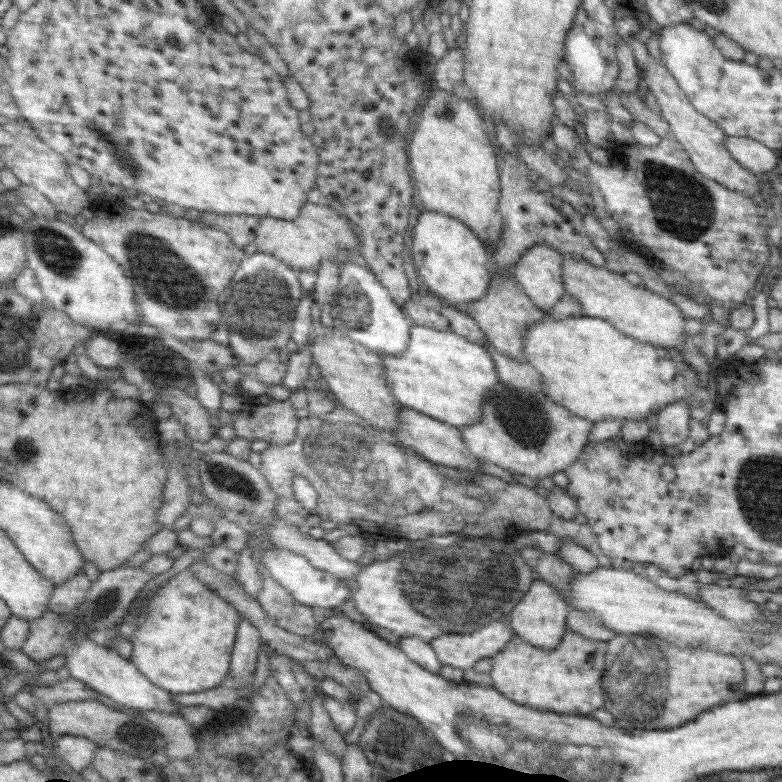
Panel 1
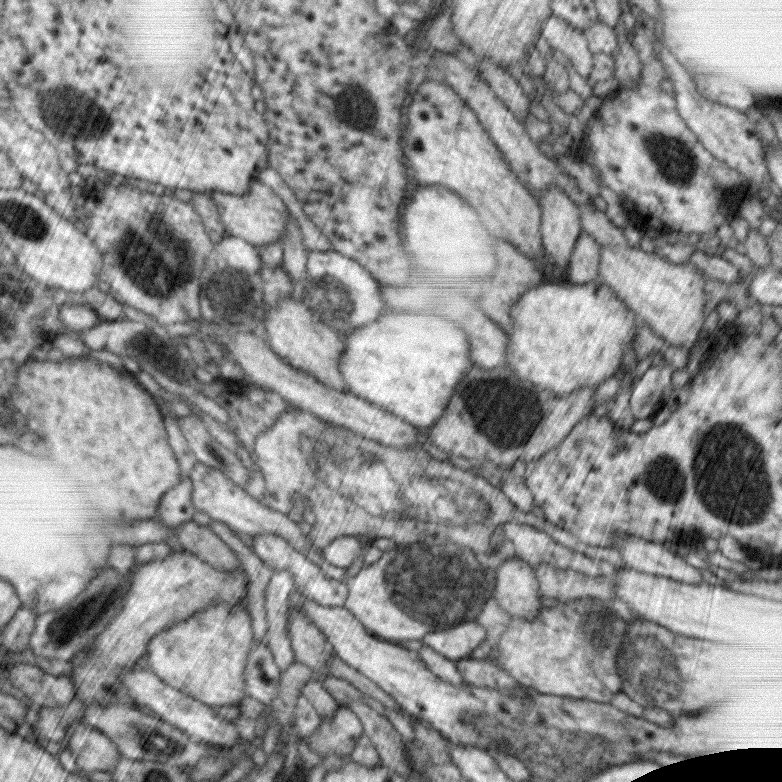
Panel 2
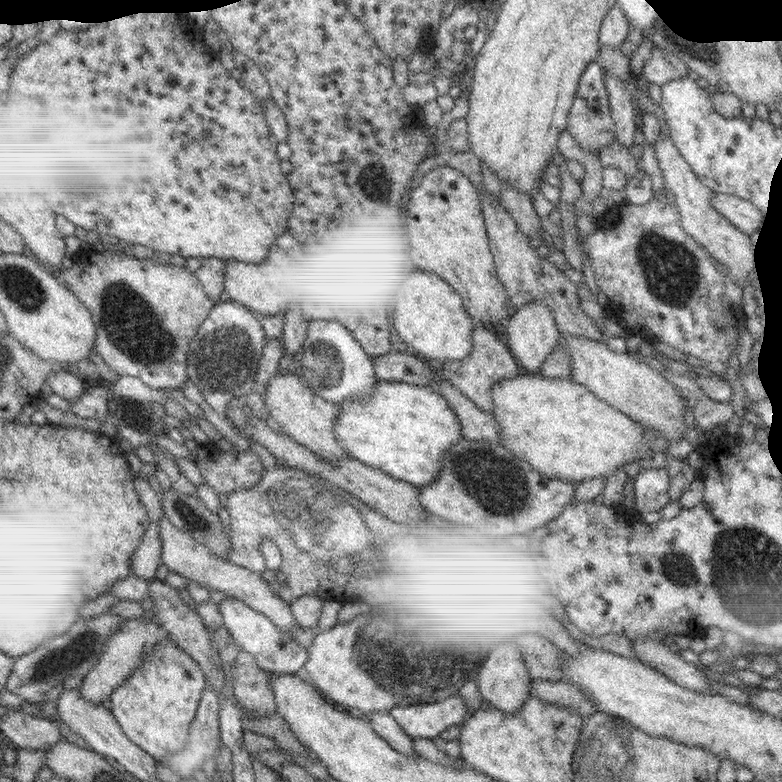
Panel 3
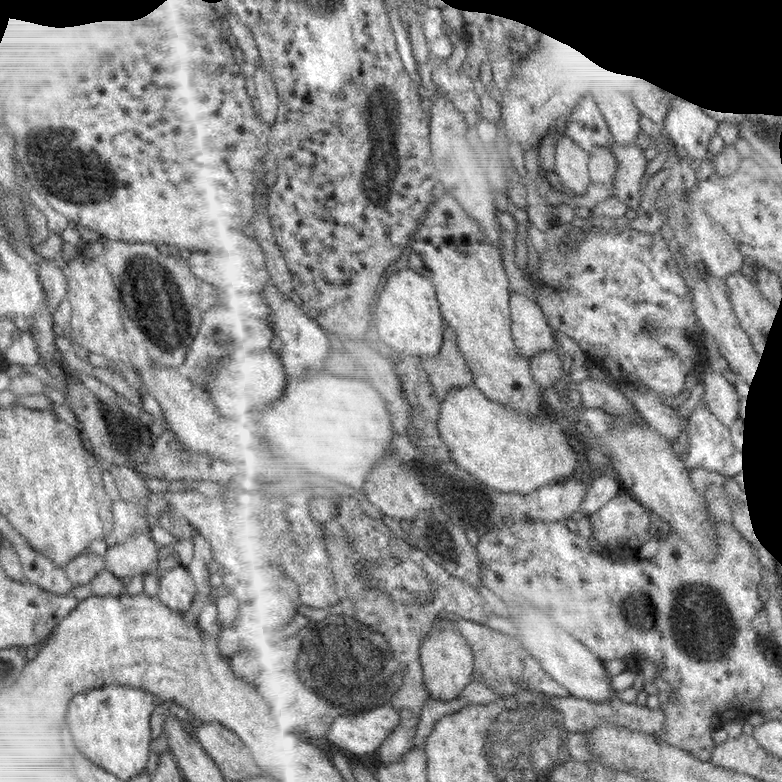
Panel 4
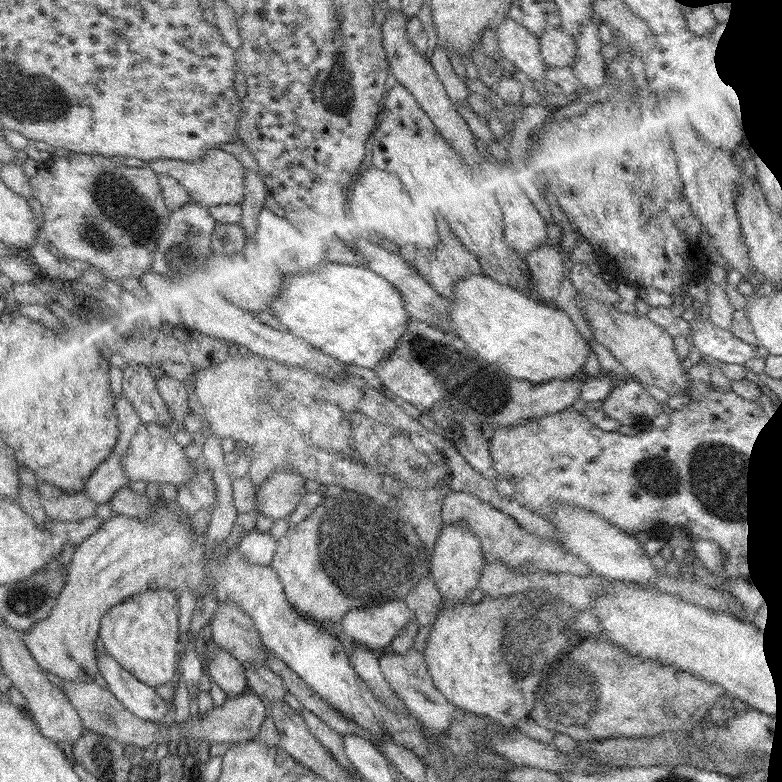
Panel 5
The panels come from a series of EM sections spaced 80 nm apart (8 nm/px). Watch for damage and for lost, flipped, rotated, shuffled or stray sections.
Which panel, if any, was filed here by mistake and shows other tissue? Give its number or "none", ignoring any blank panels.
none

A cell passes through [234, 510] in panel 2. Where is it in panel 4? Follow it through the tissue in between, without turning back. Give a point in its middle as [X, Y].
[139, 555]

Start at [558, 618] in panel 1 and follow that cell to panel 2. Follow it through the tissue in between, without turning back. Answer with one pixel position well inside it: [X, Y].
[518, 593]

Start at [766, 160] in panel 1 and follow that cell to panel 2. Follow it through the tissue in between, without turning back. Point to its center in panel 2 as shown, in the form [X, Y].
[726, 91]

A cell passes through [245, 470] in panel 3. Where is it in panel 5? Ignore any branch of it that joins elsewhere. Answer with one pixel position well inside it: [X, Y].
[177, 343]

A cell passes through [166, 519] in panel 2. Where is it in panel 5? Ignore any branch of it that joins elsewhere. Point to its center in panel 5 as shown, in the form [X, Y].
[104, 482]

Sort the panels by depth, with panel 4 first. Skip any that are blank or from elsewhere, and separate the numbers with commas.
4, 5, 2, 3, 1

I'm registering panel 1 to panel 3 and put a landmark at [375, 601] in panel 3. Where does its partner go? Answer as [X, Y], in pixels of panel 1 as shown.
[415, 537]

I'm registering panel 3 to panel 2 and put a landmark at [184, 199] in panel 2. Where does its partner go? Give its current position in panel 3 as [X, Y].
[185, 263]

